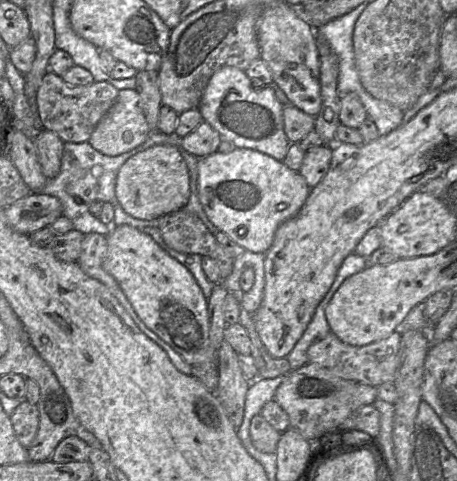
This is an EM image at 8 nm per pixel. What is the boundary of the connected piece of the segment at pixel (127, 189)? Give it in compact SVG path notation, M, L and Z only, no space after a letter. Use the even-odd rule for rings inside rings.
M155 145L131 156L119 169L115 195L130 216L151 220L183 208L190 197L190 174L178 147Z

